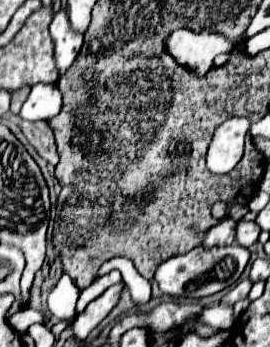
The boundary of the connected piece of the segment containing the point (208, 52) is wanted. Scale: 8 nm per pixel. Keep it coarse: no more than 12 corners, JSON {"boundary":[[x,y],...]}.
{"boundary":[[176,29],[164,49],[202,77],[236,41],[212,31]]}

